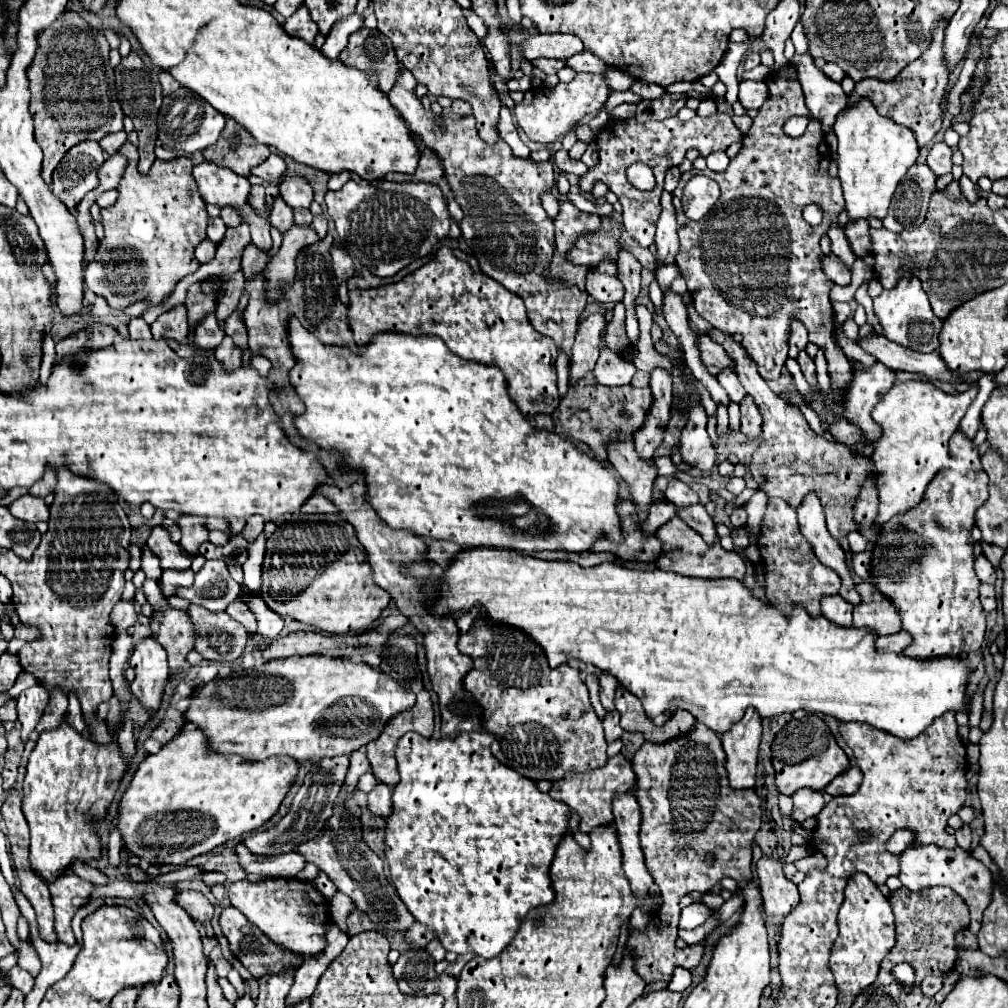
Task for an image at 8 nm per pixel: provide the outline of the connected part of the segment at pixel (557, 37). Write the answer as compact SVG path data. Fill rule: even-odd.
M542 33L532 35L524 41L522 55L526 59L538 59L538 57L552 57L552 59L566 59L576 53L582 53L584 45L580 37L564 35L564 33Z

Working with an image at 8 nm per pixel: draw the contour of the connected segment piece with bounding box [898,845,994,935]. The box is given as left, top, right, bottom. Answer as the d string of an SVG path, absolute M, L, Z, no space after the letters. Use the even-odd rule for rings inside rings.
M908 845L900 855L898 855L898 865L900 865L900 881L904 887L912 891L920 891L924 887L934 887L934 885L946 885L954 889L968 905L970 909L970 933L978 933L982 925L982 913L990 905L992 899L992 883L994 877L988 867L984 867L980 861L972 859L968 851L954 847L954 849L942 849L938 845Z

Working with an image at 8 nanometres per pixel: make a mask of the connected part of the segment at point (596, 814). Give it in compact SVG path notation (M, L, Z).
M614 755L608 759L608 763L602 769L594 769L590 773L566 773L566 777L562 777L562 781L554 781L548 795L564 801L570 809L574 809L580 815L580 825L574 833L574 841L582 847L590 847L590 839L586 837L596 825L606 825L612 823L612 793L614 791L628 791L632 789L632 785L636 783L634 771L632 771L632 763L626 761L624 755Z

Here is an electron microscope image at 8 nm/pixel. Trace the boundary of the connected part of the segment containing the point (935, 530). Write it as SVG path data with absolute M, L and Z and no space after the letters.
M960 431L951 437L949 452L952 457L950 467L936 473L934 481L926 487L922 501L910 509L910 513L900 513L878 529L870 561L870 583L892 601L900 613L902 631L912 637L912 643L902 651L902 655L922 661L936 657L962 657L978 651L986 631L986 611L978 599L980 581L974 573L974 543L970 531L978 505L988 497L988 477L980 465L978 449Z

